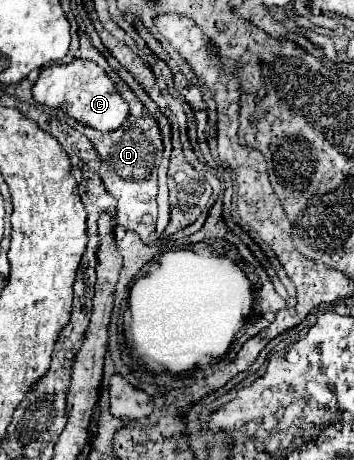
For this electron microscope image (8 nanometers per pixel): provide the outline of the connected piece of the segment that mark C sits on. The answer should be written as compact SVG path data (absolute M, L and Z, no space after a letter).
M74 59L66 65L50 65L40 71L40 77L32 89L34 99L48 107L58 107L76 121L90 125L98 131L114 131L128 117L128 103L118 93L114 81L102 67L88 59Z

